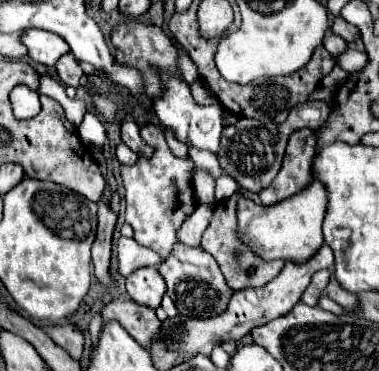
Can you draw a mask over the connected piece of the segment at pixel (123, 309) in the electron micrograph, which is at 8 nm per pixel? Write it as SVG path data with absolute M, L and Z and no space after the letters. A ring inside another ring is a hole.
M114 299L100 311L100 315L102 323L120 321L120 325L128 331L128 335L136 339L142 347L146 347L148 341L152 341L152 337L156 337L156 333L160 331L160 321L156 313L134 301Z

